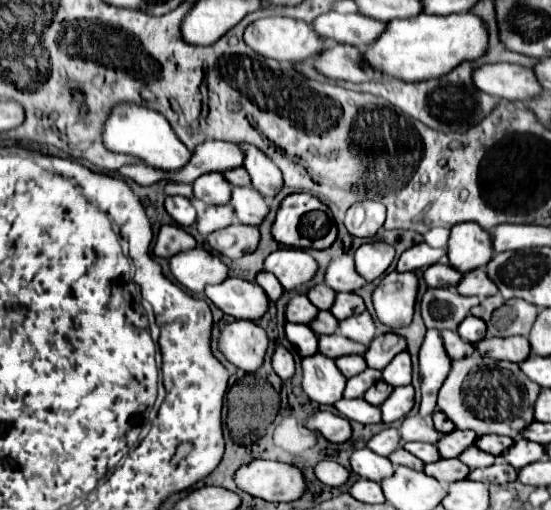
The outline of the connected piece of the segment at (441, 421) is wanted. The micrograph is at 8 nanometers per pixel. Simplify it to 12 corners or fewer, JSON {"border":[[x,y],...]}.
{"border":[[439,410],[433,412],[435,430],[447,434],[455,428]]}

